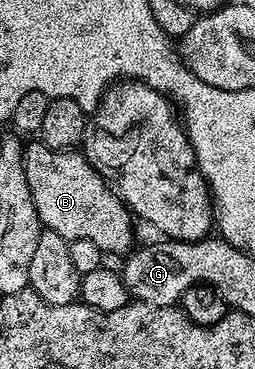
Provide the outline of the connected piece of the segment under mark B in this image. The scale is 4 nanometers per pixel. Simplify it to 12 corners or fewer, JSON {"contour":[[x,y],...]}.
{"contour":[[31,140],[39,221],[107,256],[136,245],[133,215],[82,152]]}

